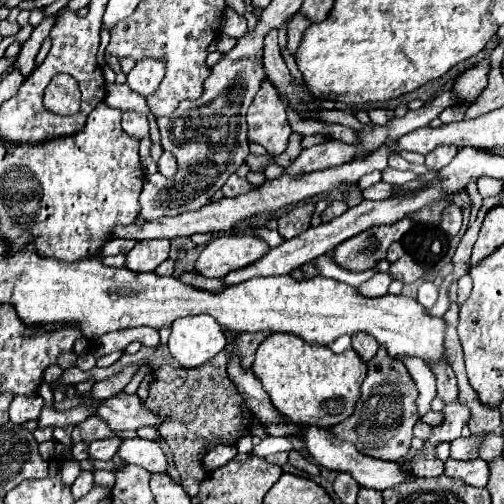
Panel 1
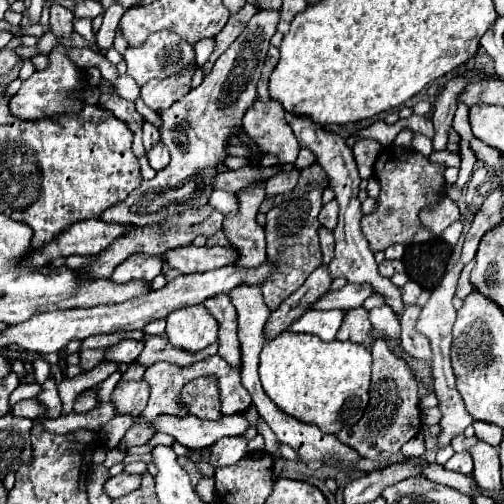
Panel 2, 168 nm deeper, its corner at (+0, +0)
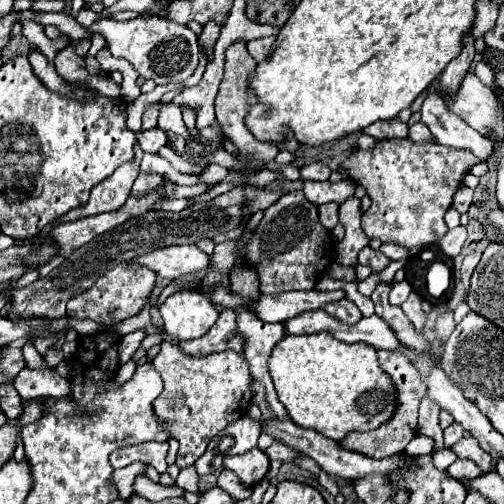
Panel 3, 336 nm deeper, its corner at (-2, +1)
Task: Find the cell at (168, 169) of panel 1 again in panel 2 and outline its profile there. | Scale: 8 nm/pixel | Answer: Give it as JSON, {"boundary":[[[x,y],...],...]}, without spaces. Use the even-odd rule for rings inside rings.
{"boundary":[[[158,142],[158,144],[146,154],[146,158],[148,158],[148,162],[150,162],[150,166],[152,166],[154,170],[162,170],[162,168],[168,164],[168,160],[170,160],[168,150],[164,148],[162,142]]]}

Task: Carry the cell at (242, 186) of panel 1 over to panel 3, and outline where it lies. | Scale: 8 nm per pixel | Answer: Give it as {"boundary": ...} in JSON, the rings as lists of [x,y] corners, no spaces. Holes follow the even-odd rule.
{"boundary":[[[310,163],[300,169],[300,177],[304,181],[314,179],[314,181],[326,181],[330,177],[330,169],[324,163]]]}

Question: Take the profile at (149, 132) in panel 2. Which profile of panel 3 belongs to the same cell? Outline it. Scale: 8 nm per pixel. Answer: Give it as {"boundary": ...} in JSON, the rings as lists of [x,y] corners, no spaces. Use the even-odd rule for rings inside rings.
{"boundary":[[[152,105],[150,109],[146,109],[144,117],[142,117],[142,131],[150,131],[158,127],[158,115],[160,115],[160,107]]]}

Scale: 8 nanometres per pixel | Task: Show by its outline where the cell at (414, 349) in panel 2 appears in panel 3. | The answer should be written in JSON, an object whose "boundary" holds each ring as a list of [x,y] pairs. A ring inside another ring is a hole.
{"boundary":[[[412,293],[412,295],[402,303],[402,311],[404,311],[406,317],[412,321],[416,333],[422,333],[422,331],[424,331],[424,323],[426,323],[426,317],[428,317],[428,315],[422,311],[420,303],[422,303],[422,299],[420,299],[418,293]]]}

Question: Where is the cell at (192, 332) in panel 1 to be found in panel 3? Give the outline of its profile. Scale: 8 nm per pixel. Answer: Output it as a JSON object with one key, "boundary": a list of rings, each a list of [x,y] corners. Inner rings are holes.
{"boundary":[[[178,291],[160,307],[164,331],[178,341],[202,337],[216,323],[218,311],[202,291]]]}

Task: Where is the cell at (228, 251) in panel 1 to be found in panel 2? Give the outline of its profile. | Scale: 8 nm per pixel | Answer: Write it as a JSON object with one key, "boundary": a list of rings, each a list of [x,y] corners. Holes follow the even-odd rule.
{"boundary":[[[188,244],[188,246],[174,248],[174,250],[166,252],[164,260],[172,268],[180,270],[182,274],[194,274],[194,272],[206,272],[206,270],[214,270],[214,268],[234,264],[236,254],[230,246],[228,248],[222,248],[222,246],[196,248],[194,244]]]}

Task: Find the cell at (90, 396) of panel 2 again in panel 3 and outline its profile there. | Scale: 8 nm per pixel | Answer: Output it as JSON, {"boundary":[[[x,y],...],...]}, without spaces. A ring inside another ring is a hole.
{"boundary":[[[128,361],[126,365],[122,365],[122,367],[118,369],[116,377],[114,377],[114,385],[116,385],[116,387],[124,385],[124,383],[134,375],[134,369],[136,369],[136,363],[134,363],[134,361]]]}

